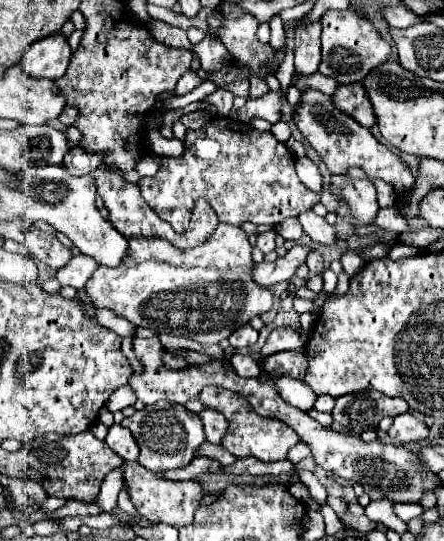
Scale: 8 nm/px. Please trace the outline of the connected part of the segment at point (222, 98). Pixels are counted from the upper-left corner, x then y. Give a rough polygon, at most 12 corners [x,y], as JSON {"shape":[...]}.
{"shape":[[219,88],[204,101],[217,108],[218,117],[228,117],[234,96]]}

